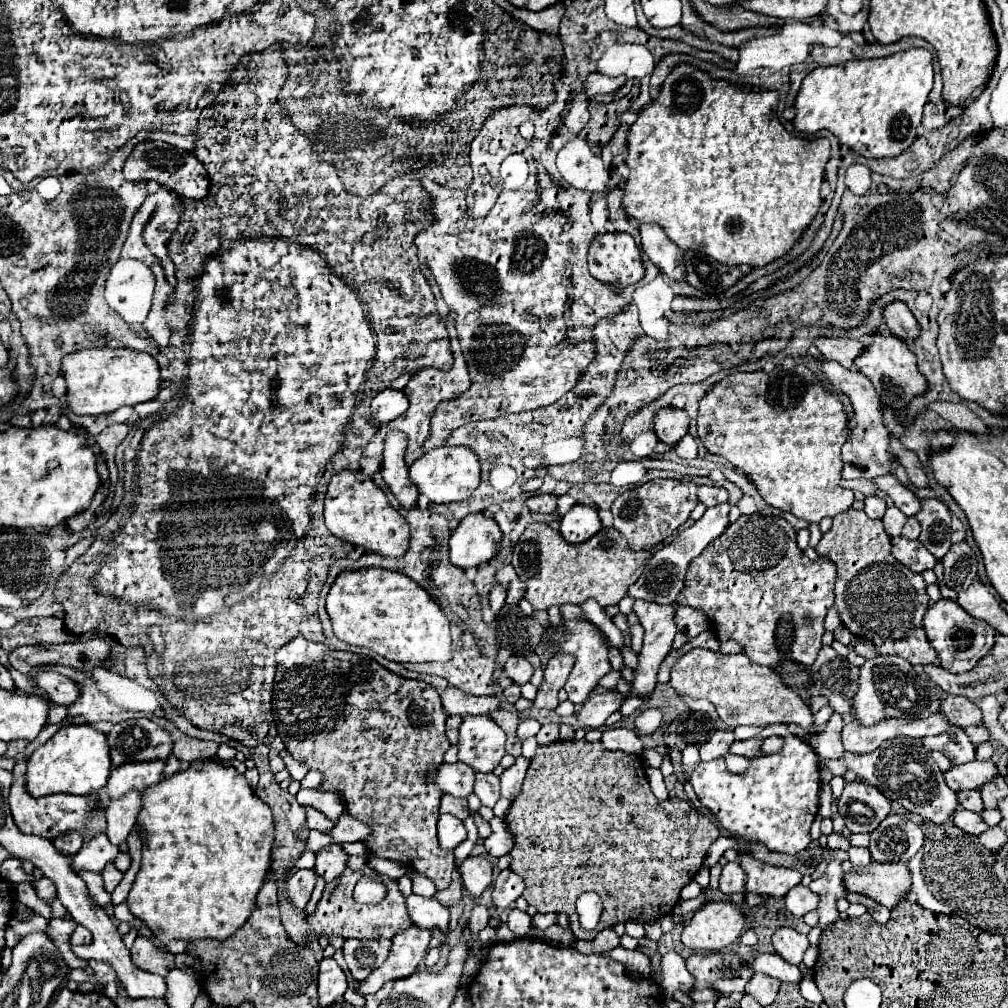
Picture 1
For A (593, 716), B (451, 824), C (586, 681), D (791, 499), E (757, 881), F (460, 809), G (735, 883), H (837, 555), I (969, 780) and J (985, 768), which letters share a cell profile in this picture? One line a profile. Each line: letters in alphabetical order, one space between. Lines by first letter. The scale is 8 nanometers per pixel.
A
B
C
D
E
F
G
H
I J

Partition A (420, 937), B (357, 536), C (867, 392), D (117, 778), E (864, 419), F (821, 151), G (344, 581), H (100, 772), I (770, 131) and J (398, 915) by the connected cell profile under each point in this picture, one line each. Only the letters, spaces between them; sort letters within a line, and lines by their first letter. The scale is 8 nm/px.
A
B
C E
D
F I
G
H
J

